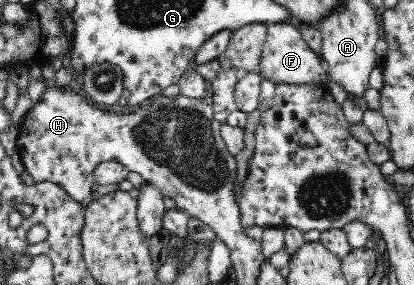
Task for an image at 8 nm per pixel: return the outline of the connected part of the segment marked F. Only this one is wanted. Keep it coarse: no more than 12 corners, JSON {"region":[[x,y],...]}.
{"region":[[266,24],[258,66],[276,84],[325,82],[299,29]]}

